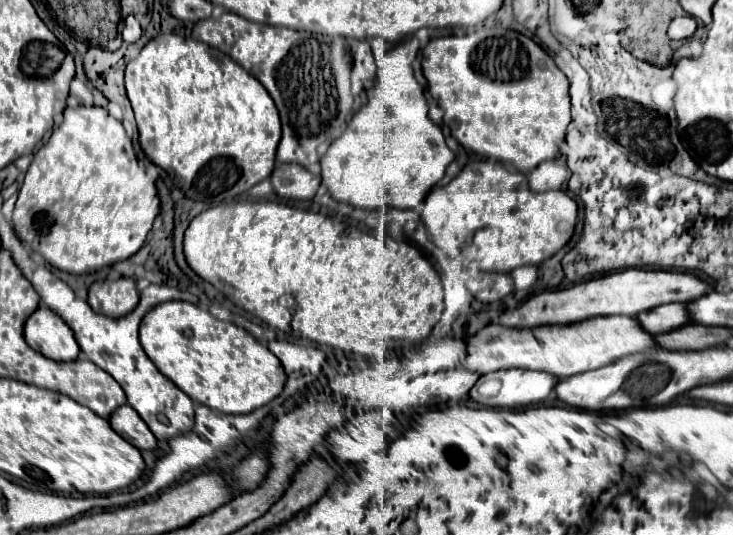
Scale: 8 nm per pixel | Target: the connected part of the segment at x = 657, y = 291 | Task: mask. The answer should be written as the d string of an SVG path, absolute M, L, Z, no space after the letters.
M625 269L603 275L599 279L583 281L571 285L567 289L543 291L539 295L529 297L517 309L501 315L499 323L509 327L531 327L531 325L567 325L575 321L583 321L595 315L629 315L635 317L647 309L655 309L665 303L689 303L695 297L703 297L715 291L713 285L701 281L691 273L675 273L675 271L647 271L647 269Z

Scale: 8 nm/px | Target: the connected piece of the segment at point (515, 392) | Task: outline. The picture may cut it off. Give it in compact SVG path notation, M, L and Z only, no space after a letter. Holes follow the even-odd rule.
M503 369L495 373L487 373L479 379L479 383L471 389L471 397L487 407L505 407L505 409L515 409L515 407L527 407L527 405L537 405L549 397L549 393L555 389L559 379L551 373L543 371L525 371L525 369ZM489 379L499 379L503 383L501 391L497 397L483 397L479 395L477 387L483 381Z

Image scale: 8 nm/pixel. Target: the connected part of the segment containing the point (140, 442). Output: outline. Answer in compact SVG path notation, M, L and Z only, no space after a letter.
M123 405L123 407L115 409L111 413L109 421L111 421L111 427L121 437L125 437L129 443L133 443L137 449L145 451L145 449L155 449L157 447L157 437L151 433L151 429L147 429L147 423L129 405Z

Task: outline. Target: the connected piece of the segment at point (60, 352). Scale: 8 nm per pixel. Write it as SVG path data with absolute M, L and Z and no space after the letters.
M41 305L25 323L29 347L53 361L71 361L79 357L79 345L69 325L47 305Z

